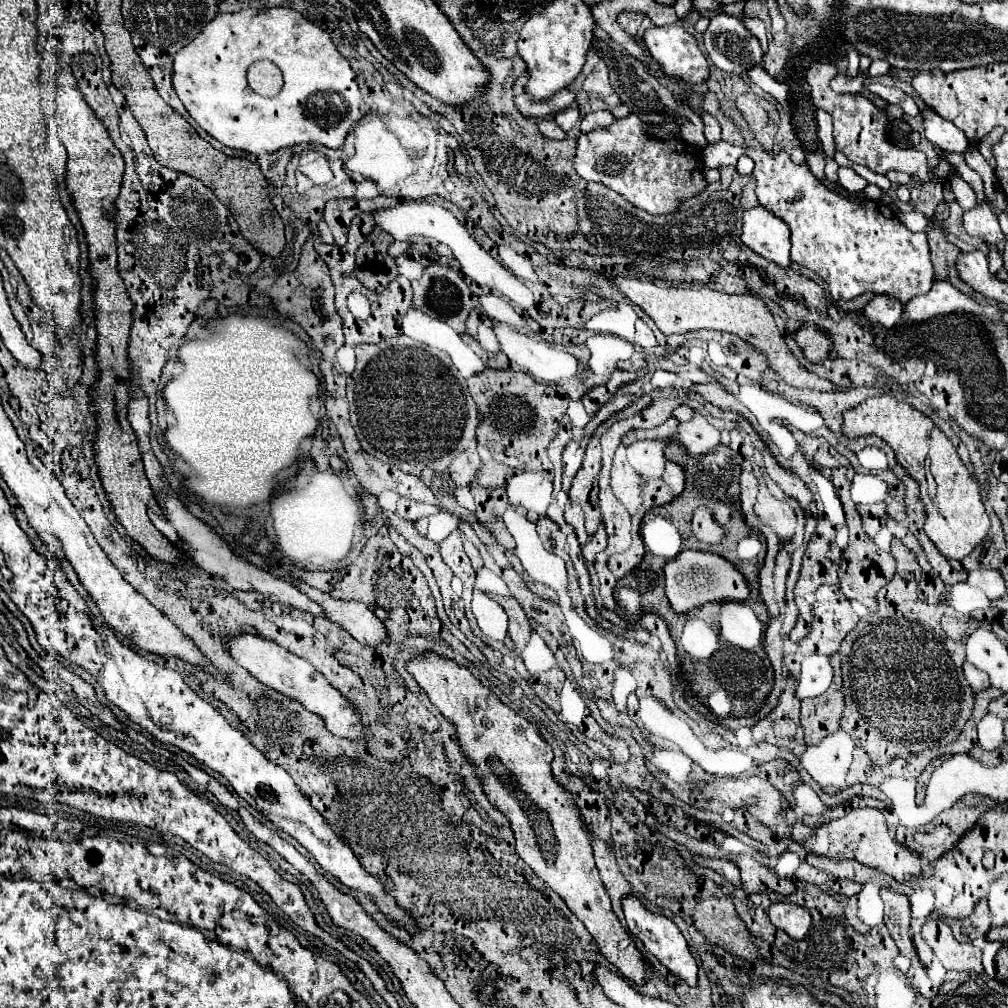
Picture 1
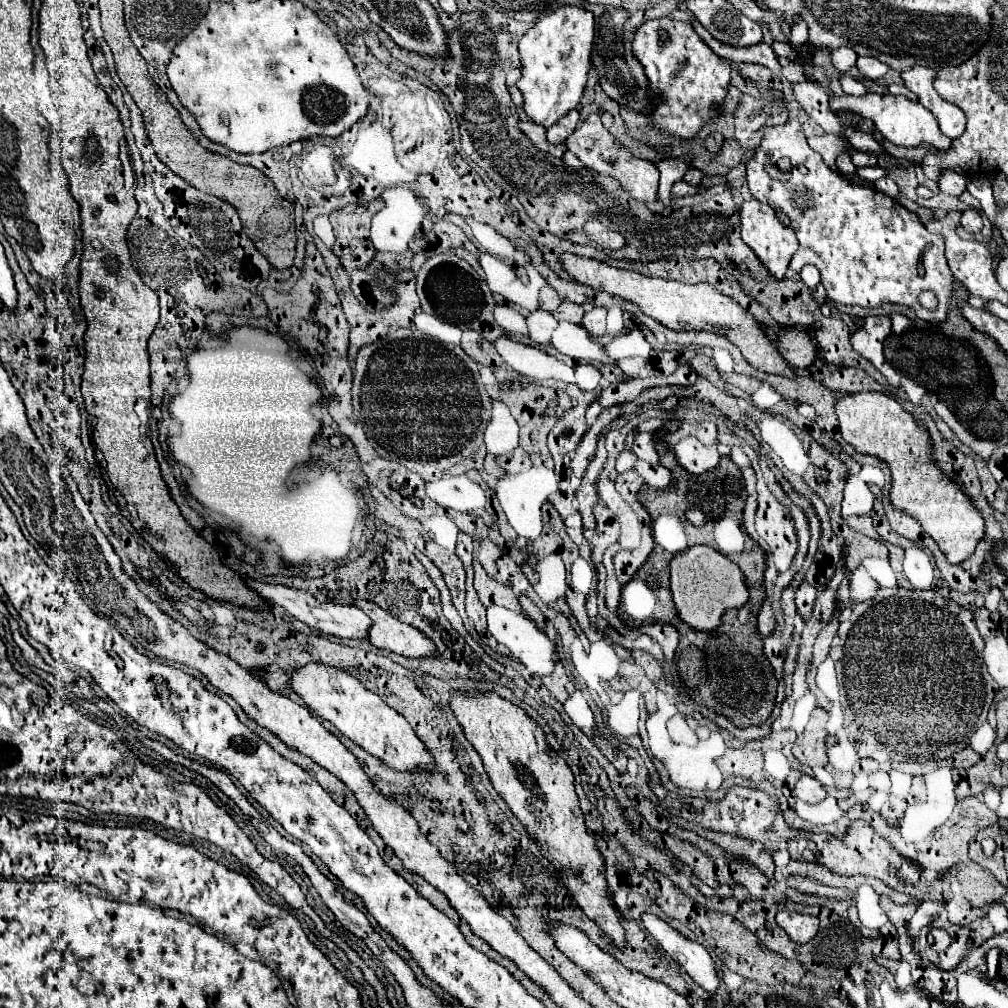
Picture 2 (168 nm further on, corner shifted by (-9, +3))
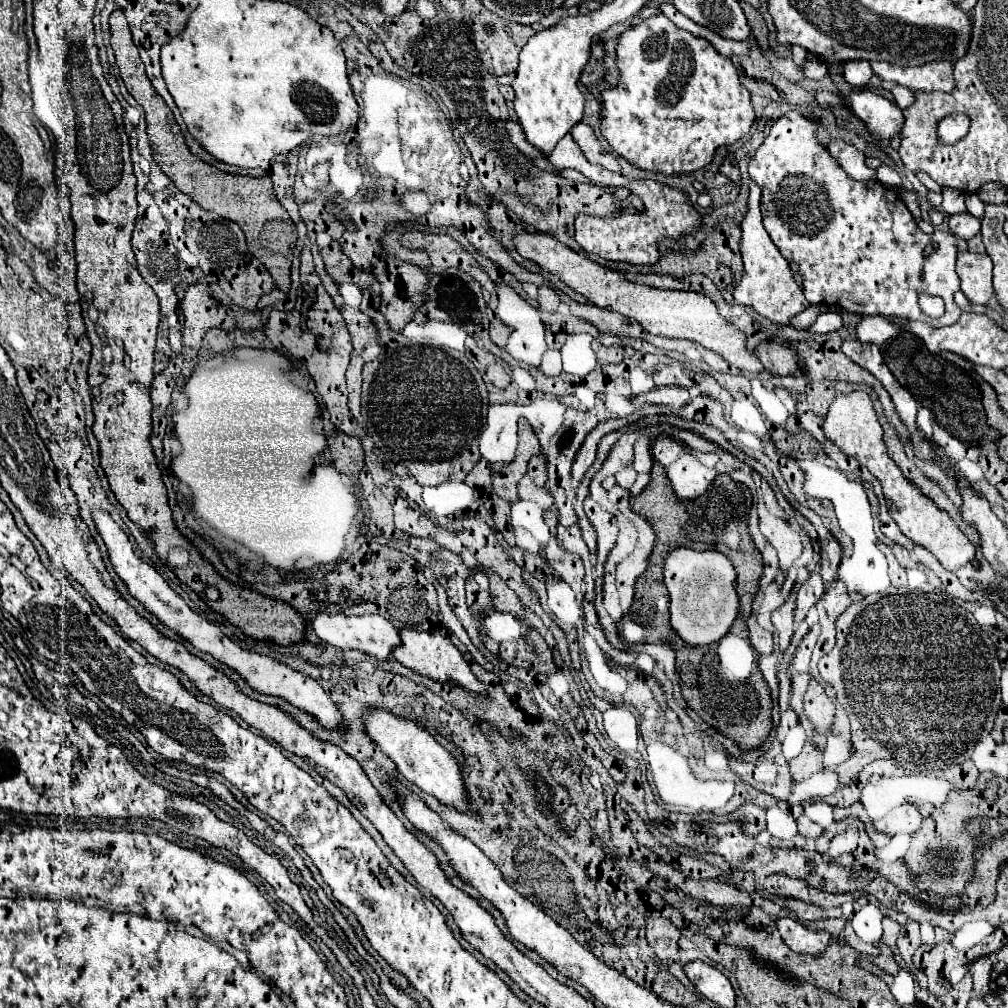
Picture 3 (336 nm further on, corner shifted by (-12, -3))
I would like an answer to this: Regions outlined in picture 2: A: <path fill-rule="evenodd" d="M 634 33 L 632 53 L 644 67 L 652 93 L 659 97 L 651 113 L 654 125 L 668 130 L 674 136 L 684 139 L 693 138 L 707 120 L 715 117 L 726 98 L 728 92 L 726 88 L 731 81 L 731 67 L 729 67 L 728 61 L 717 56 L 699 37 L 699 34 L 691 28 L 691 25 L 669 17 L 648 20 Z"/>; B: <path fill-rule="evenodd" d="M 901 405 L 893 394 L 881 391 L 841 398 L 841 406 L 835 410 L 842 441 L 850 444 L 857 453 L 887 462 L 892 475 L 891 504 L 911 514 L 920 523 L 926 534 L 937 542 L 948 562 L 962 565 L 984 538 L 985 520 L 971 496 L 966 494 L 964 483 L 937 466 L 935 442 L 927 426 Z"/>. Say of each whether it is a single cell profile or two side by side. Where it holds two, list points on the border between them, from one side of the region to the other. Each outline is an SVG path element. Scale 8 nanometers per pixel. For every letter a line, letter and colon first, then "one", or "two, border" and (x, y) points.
A: one
B: one

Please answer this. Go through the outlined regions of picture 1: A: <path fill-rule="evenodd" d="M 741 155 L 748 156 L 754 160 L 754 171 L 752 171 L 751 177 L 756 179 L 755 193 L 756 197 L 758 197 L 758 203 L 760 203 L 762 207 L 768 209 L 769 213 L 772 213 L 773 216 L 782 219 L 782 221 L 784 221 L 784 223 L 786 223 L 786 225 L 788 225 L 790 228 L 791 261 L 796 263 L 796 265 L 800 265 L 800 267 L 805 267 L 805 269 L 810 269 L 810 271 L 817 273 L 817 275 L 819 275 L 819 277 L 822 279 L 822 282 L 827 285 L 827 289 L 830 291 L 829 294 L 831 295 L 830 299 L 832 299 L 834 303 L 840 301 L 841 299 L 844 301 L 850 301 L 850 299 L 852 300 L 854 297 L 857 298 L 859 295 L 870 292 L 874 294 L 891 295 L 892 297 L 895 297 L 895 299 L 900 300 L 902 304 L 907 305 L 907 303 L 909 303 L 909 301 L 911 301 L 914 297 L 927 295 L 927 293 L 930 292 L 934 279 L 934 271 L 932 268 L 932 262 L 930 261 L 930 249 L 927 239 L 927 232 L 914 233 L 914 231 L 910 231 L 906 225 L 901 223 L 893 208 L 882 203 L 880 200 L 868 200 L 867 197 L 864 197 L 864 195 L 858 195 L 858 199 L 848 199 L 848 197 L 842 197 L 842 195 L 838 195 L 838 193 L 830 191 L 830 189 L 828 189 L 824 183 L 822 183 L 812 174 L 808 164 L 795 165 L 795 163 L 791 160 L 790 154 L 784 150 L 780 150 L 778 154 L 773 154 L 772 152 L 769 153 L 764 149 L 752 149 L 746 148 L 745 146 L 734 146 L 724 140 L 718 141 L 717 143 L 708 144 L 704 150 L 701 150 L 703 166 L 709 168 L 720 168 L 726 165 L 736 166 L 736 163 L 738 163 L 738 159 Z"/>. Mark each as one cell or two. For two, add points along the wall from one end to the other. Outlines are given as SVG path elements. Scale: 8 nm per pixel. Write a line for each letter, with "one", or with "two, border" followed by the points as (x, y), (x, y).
A: one

